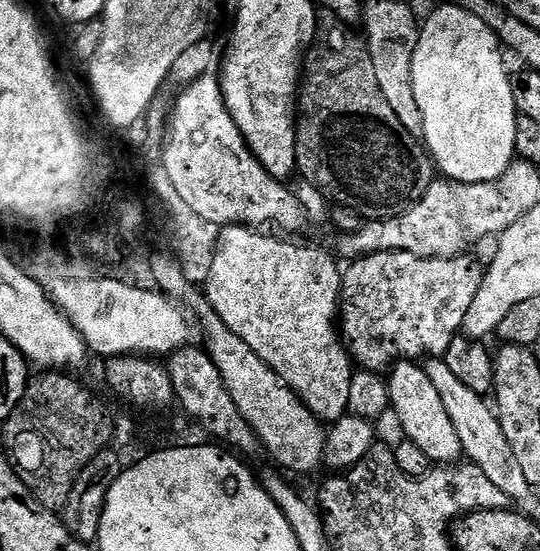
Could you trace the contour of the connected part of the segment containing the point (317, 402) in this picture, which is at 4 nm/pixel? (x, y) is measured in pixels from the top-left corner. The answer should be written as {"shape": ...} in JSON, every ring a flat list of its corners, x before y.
{"shape":[[227,226,220,232,223,233,219,236,219,245,215,248,215,257,214,254,210,257,208,280,205,285,205,298,211,303,212,310,221,318,221,322,225,322,225,326,229,326,231,333,237,338,241,338,241,342,245,342,249,346,249,350,253,350,253,354,257,354,257,358,261,358,261,362,265,362,279,375,279,379,299,397,303,407,308,408,315,415,316,420,334,422,348,415,347,407,349,406,349,386,353,375,353,361,343,347,340,333,337,331,341,268,338,268,325,253,318,252,315,248,306,248,303,244,290,244,287,241,290,239,280,238,275,234,264,234,250,226]]}

